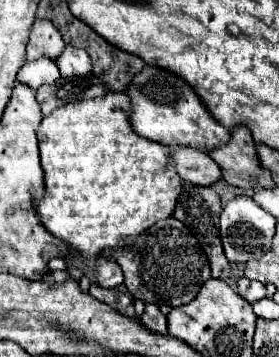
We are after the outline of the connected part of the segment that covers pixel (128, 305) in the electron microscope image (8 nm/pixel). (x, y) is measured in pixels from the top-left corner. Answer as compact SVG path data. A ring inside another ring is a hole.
M90 285L90 295L96 297L102 303L108 303L112 309L126 317L134 317L134 299L130 297L130 291L124 285L118 285L114 289L104 289L100 285Z

